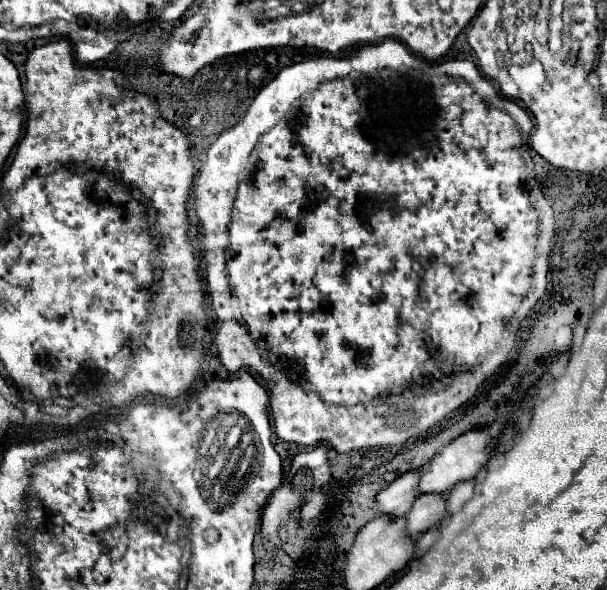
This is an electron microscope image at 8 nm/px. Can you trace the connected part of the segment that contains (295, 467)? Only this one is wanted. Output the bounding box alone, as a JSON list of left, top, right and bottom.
[263,446,331,538]

